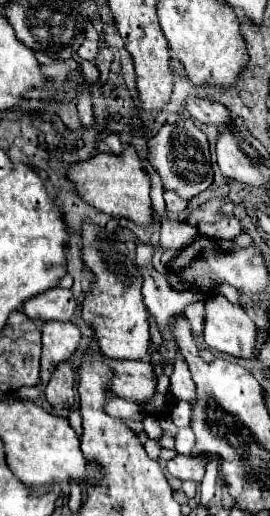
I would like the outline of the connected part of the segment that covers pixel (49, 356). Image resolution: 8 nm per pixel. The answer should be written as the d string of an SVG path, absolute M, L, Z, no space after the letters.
M46 321L42 327L42 363L40 363L40 383L36 387L22 387L16 391L18 397L36 401L44 387L48 385L48 379L58 363L68 361L72 353L78 349L80 343L80 331L74 323L60 323L60 321Z

